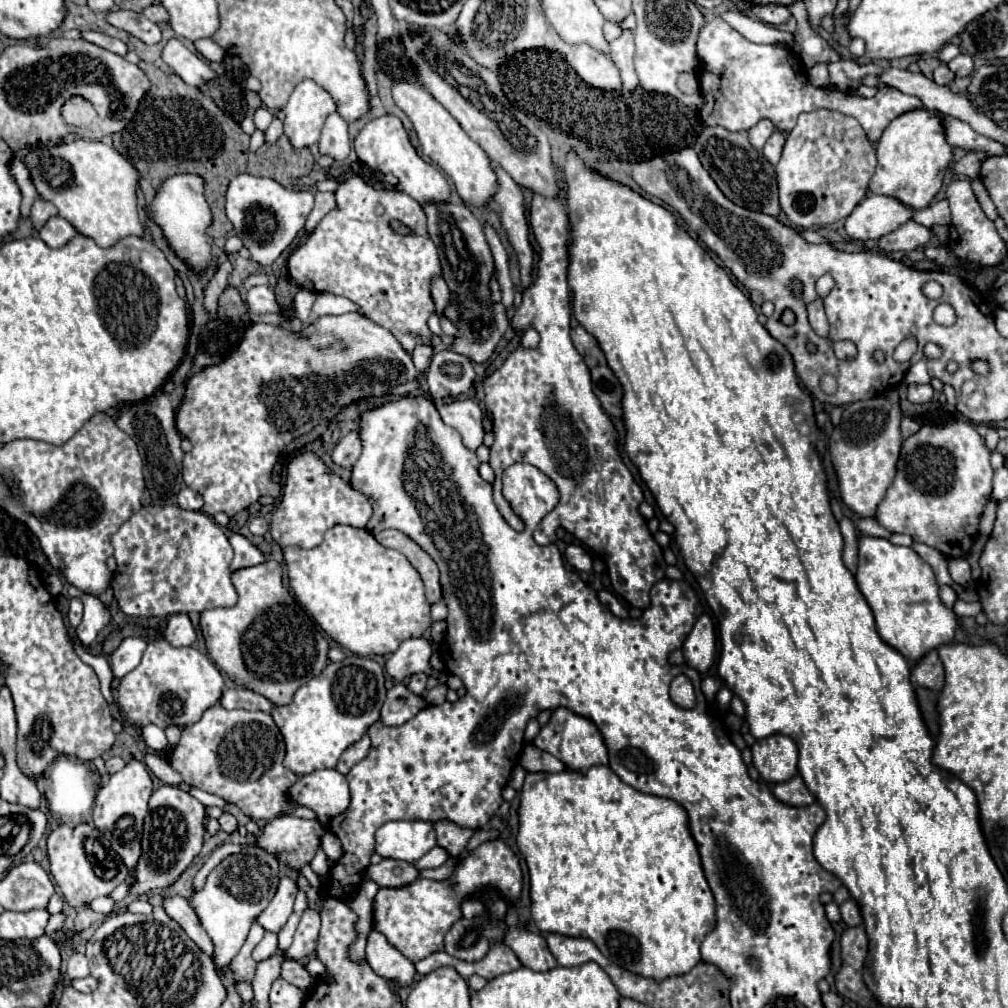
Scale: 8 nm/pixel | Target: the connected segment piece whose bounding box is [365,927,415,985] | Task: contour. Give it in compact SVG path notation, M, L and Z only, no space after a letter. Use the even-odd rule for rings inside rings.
M371 927L367 935L367 949L365 957L369 965L379 973L381 977L387 977L399 985L409 985L415 979L415 965L411 959L407 959L397 947L393 947L383 933L379 933L375 927Z

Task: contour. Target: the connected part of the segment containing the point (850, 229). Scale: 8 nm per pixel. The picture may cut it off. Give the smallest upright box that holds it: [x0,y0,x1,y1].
[845,195,915,241]

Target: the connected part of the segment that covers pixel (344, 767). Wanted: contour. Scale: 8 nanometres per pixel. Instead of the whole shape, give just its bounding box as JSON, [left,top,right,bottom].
[335,735,371,775]

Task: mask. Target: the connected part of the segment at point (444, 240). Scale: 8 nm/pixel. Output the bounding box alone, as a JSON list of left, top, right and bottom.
[423,203,509,363]

